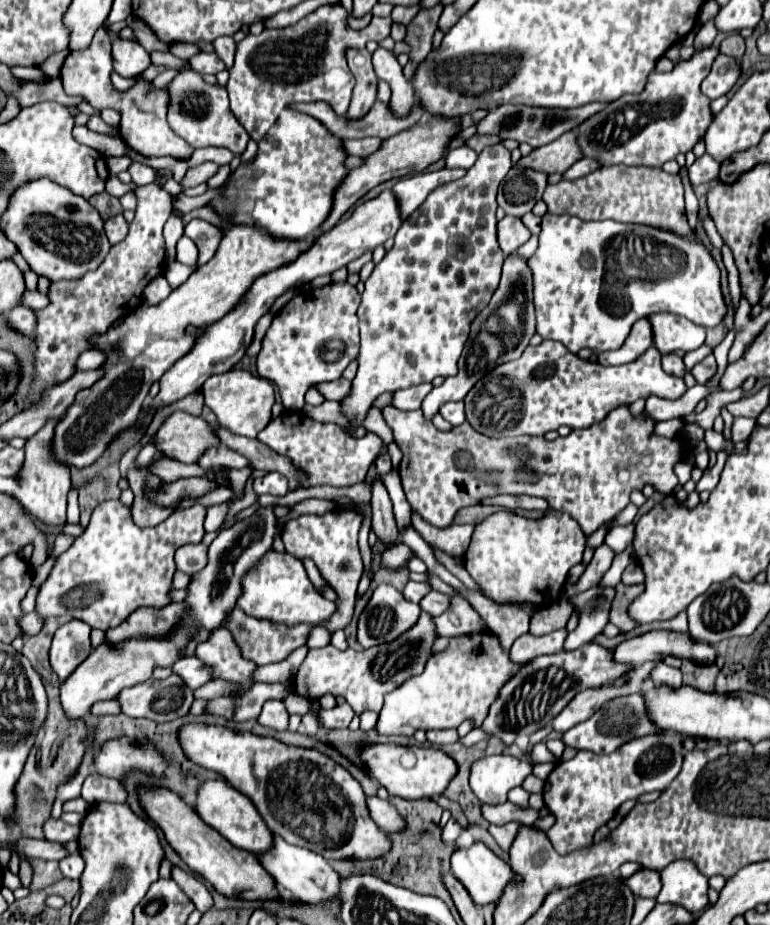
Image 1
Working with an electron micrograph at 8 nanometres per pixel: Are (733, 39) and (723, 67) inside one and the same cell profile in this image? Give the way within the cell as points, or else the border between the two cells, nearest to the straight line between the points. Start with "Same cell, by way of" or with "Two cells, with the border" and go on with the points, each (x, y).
Two cells, with the border (719, 54), (723, 54), (725, 55), (725, 57), (735, 58), (737, 61), (740, 62)

